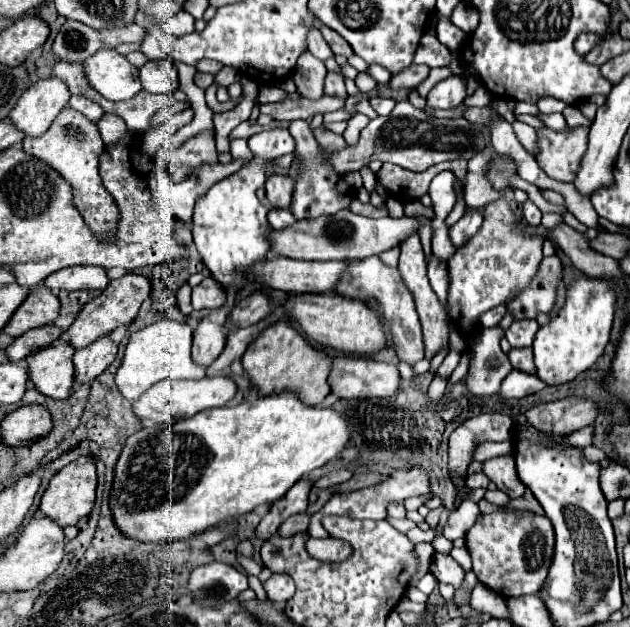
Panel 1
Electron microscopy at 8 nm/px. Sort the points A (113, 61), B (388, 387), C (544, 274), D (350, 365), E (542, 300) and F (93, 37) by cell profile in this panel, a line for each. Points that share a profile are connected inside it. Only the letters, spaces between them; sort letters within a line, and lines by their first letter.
A
B D
C E
F

